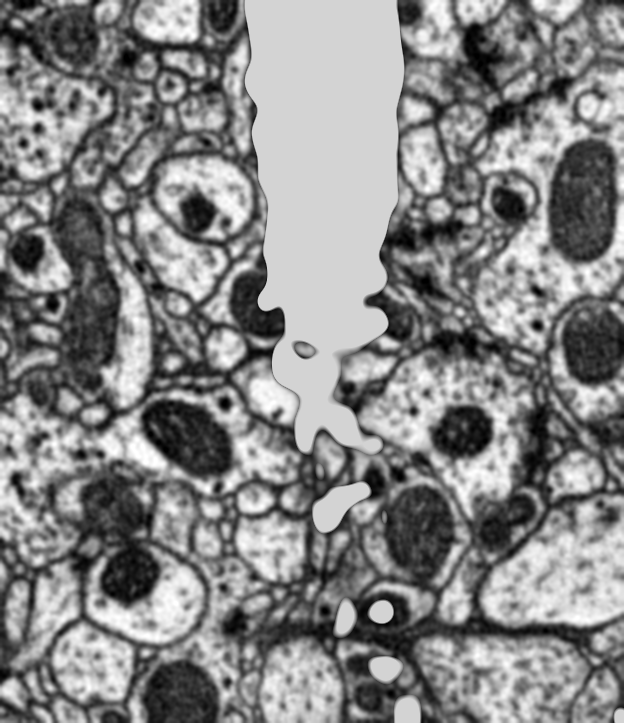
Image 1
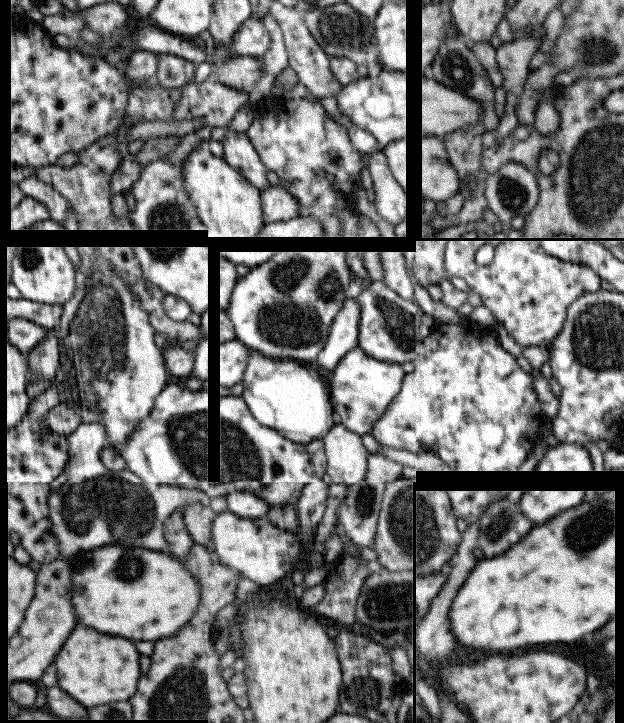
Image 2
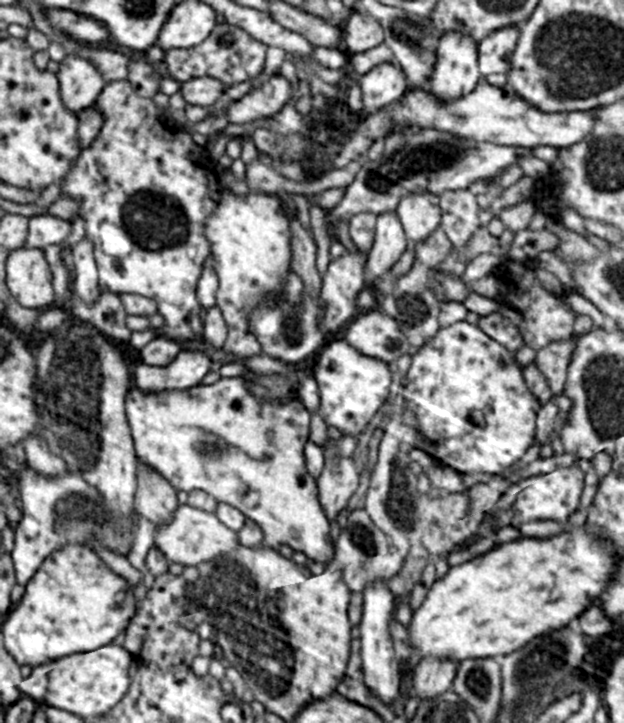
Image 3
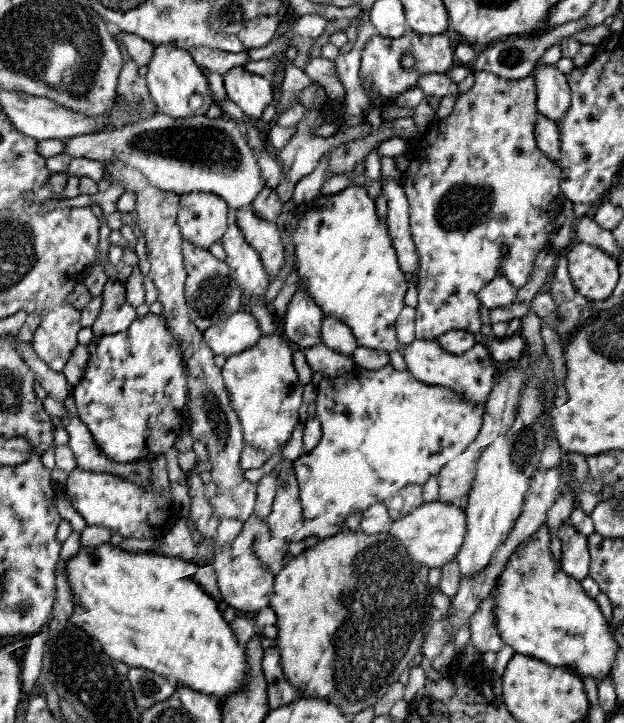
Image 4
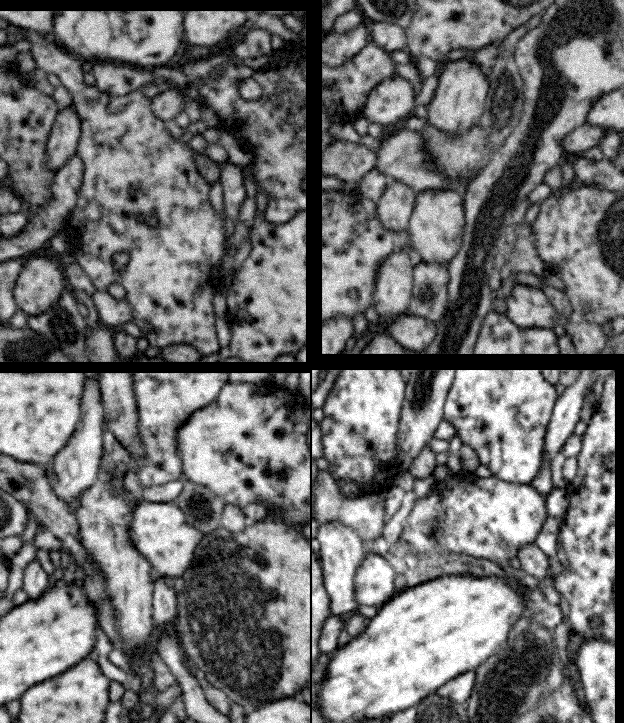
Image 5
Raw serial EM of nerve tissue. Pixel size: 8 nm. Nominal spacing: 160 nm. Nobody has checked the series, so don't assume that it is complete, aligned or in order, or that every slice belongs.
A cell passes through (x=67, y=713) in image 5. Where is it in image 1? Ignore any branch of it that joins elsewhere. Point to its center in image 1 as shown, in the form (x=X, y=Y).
(x=92, y=668)

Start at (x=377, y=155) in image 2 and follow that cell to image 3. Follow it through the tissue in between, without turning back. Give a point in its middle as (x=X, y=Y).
(x=389, y=244)

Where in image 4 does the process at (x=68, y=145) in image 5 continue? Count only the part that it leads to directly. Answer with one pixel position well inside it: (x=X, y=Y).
(x=552, y=87)

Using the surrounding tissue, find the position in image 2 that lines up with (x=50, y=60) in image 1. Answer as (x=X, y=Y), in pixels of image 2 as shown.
(x=60, y=48)

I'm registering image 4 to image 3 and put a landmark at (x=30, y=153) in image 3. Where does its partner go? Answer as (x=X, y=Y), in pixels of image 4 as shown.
(x=591, y=143)

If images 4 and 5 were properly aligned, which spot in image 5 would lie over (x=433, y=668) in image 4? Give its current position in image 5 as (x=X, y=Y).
(x=179, y=674)

